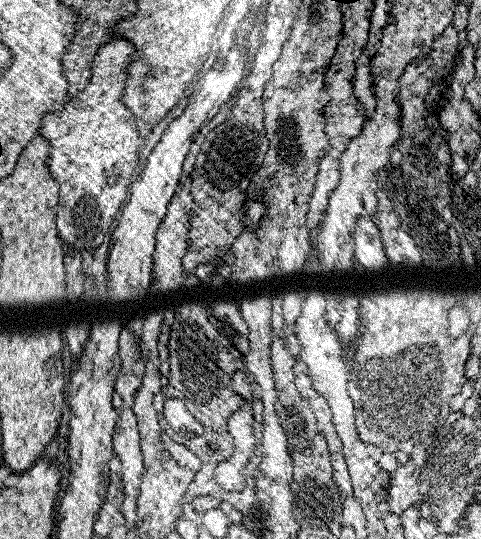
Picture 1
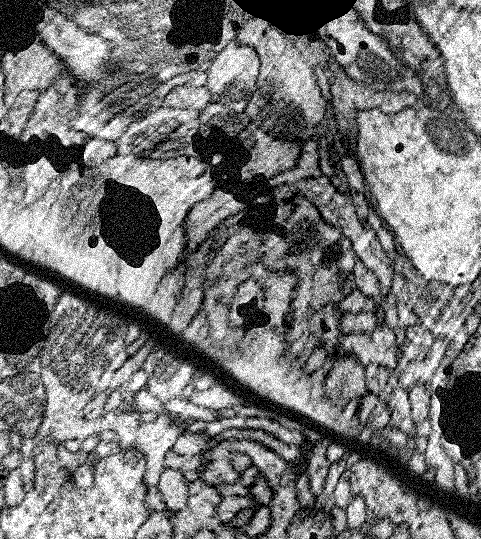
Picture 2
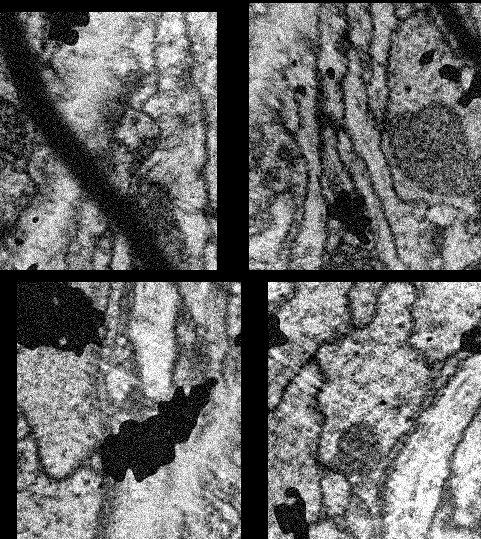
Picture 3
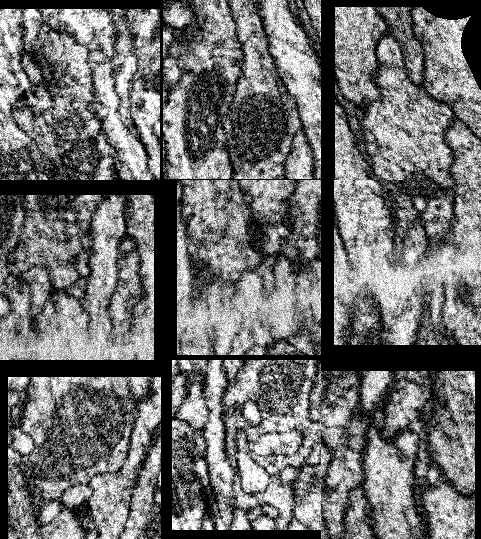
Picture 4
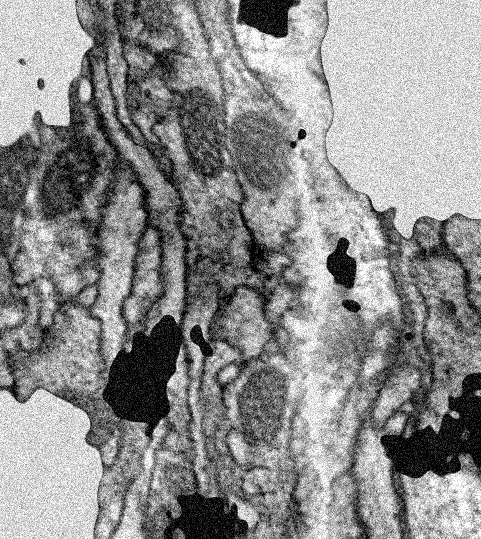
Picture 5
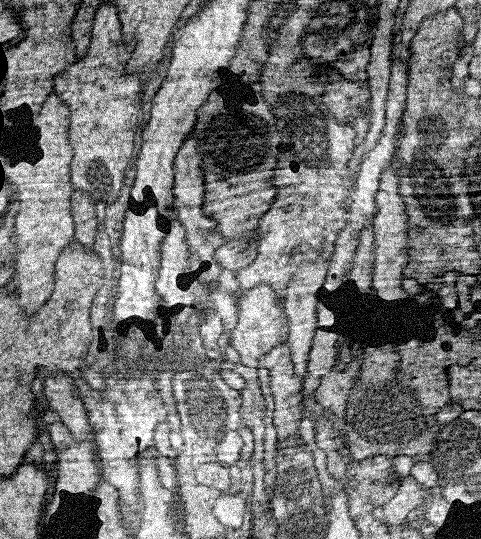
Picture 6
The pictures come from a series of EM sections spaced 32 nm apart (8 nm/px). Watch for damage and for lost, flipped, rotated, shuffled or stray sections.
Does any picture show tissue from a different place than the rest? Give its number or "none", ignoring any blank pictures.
2

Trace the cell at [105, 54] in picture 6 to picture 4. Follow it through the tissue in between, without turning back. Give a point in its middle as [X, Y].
[404, 132]

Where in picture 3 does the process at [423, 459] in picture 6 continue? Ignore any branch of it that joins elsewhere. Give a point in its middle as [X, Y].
[442, 215]

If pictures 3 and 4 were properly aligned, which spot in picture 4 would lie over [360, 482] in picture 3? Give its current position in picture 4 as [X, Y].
[415, 209]

